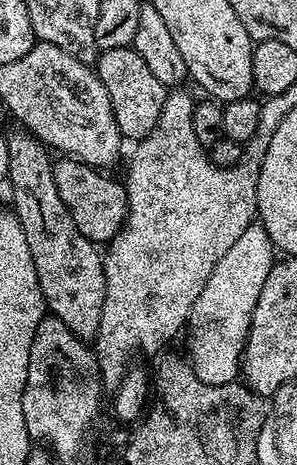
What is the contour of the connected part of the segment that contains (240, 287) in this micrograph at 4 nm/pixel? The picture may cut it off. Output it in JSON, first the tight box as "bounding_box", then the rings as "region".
{"bounding_box":[187,226,275,386],"region":[[[250,226],[239,234],[231,250],[219,258],[211,278],[207,278],[207,286],[203,286],[203,294],[195,298],[187,325],[187,359],[193,366],[193,373],[203,382],[223,386],[238,379],[251,318],[255,314],[255,302],[259,302],[259,290],[263,290],[263,282],[267,282],[267,274],[271,274],[274,263],[275,249],[267,230]]]}

